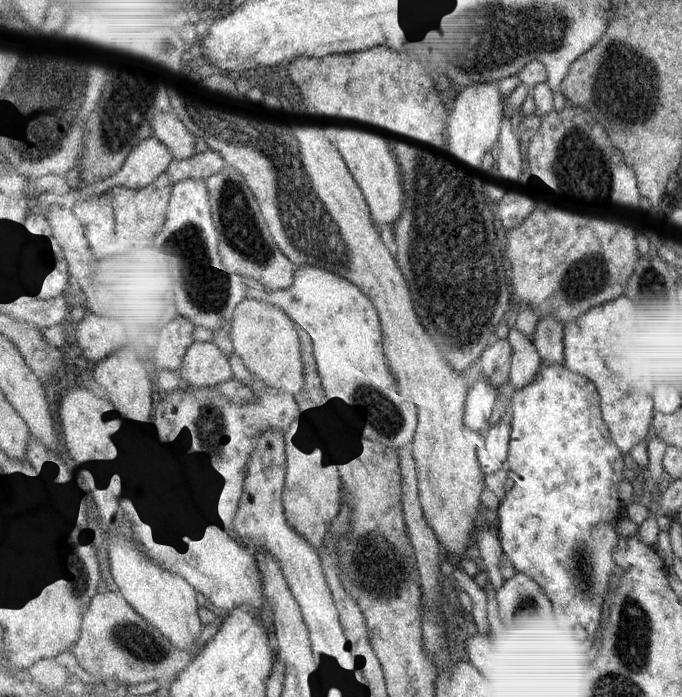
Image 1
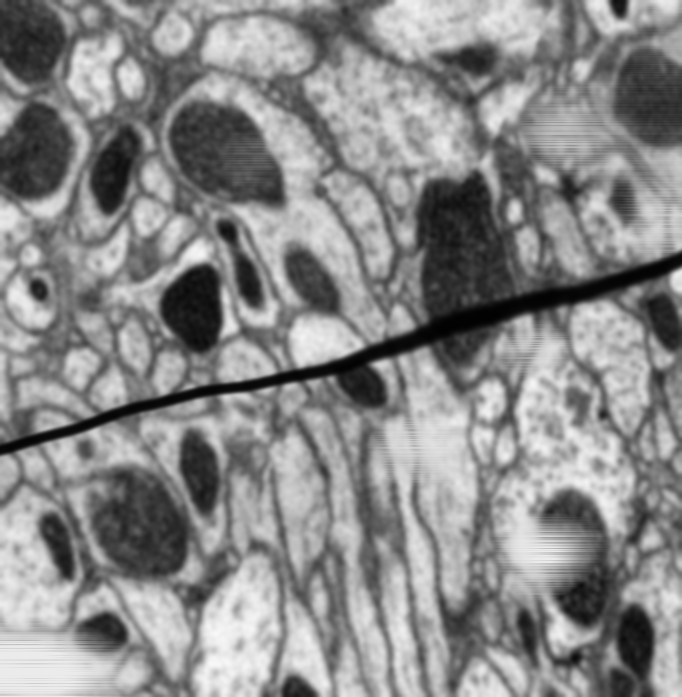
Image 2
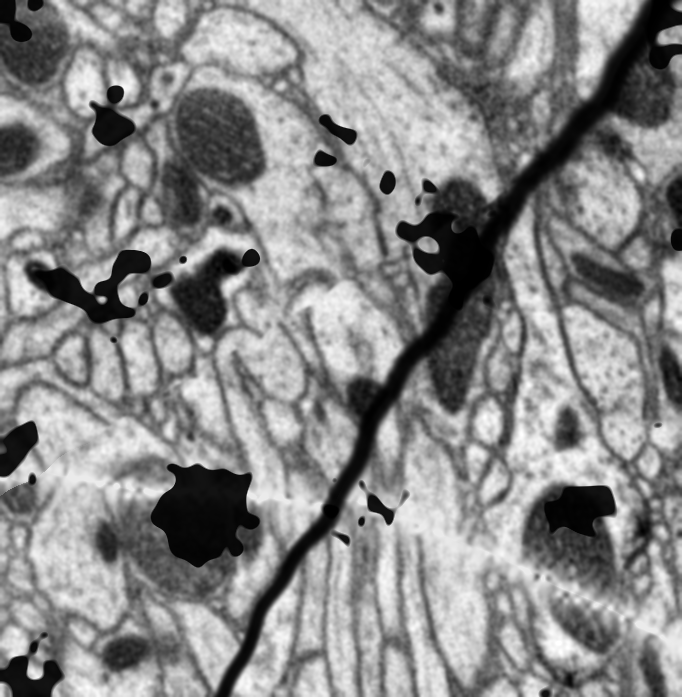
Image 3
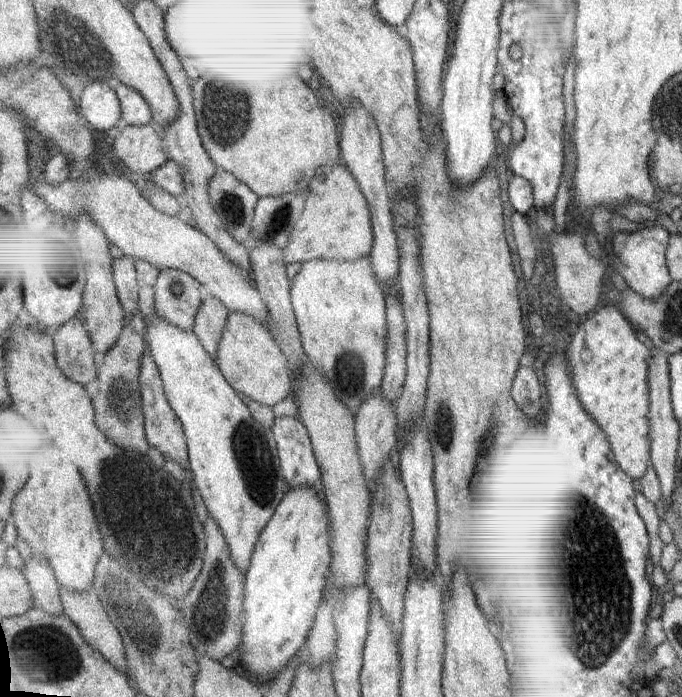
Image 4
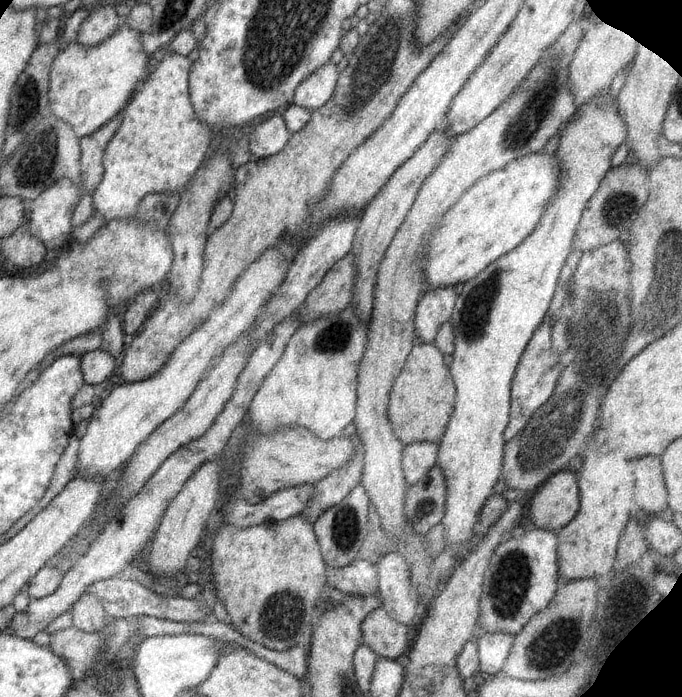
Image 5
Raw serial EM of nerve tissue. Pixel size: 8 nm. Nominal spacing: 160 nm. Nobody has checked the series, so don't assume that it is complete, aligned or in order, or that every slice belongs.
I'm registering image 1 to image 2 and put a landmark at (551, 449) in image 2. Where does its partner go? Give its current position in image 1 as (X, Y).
(547, 461)

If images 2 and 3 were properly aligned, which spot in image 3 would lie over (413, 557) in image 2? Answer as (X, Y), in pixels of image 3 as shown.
(409, 564)

